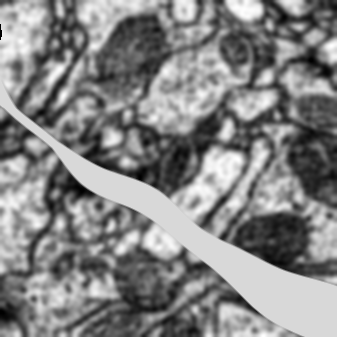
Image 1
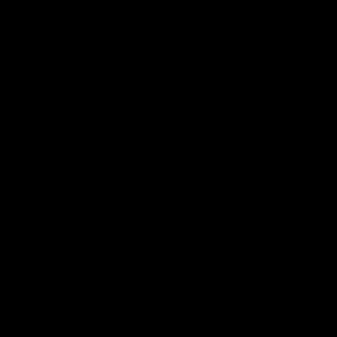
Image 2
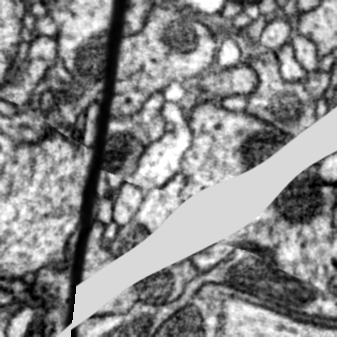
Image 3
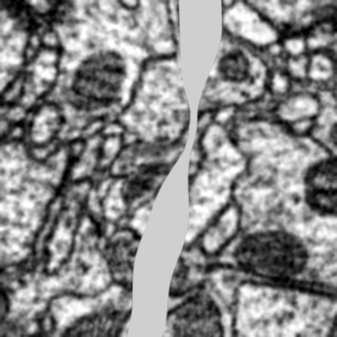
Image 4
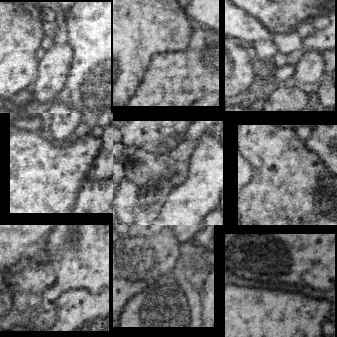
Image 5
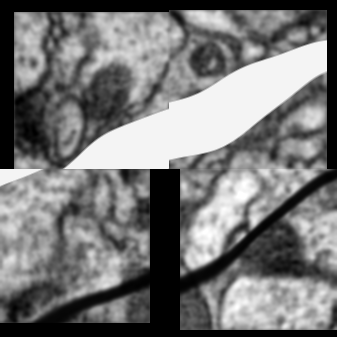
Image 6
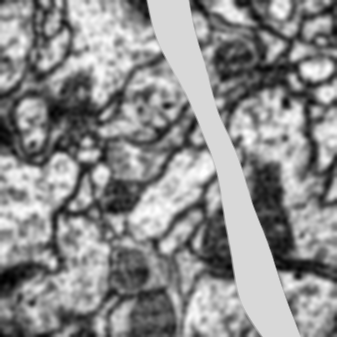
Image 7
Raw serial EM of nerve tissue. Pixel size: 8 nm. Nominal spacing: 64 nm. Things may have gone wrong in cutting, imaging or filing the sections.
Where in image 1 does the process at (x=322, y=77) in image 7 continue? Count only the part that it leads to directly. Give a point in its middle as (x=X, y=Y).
(x=332, y=52)

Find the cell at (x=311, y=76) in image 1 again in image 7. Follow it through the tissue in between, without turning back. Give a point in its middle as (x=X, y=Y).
(x=332, y=133)

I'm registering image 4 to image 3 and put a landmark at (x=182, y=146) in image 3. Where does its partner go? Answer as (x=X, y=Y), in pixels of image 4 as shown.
(x=233, y=172)

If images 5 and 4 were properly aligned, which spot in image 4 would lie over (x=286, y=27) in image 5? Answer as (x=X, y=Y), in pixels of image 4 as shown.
(x=292, y=29)

